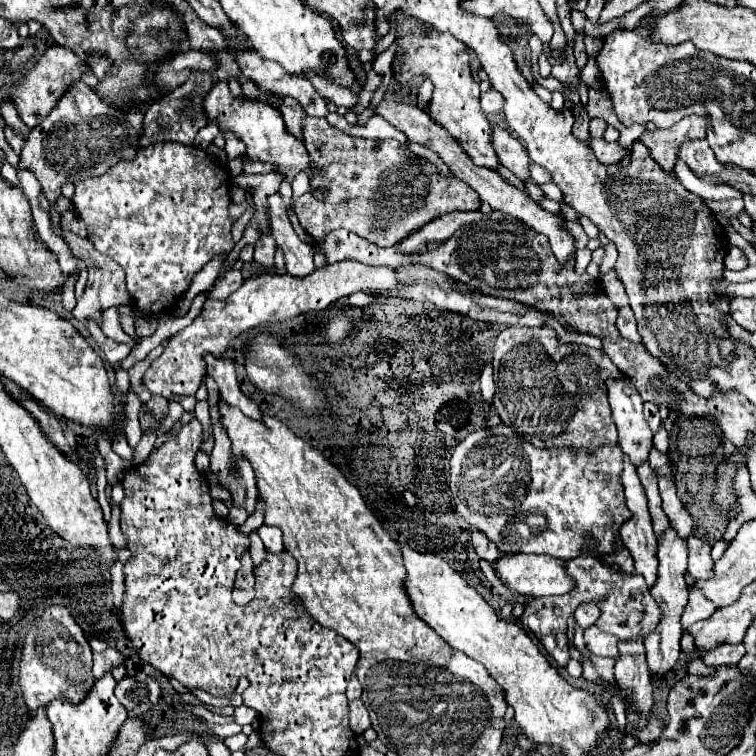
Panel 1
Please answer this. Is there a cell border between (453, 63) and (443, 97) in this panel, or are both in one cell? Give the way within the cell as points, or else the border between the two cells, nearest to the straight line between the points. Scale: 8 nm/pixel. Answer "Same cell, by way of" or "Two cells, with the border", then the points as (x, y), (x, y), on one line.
Same cell, by way of (447, 82)

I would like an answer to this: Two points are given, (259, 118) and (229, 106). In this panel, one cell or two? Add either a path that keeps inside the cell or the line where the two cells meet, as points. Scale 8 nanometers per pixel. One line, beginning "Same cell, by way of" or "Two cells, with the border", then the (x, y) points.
Same cell, by way of (242, 121)

